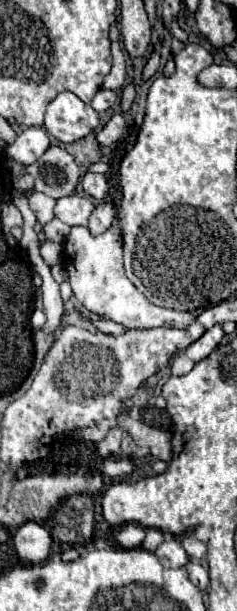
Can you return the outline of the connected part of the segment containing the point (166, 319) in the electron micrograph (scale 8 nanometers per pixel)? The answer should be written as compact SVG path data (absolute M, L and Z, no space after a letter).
M116 224L96 238L88 234L88 228L74 226L66 240L64 250L66 250L64 266L70 274L74 296L92 314L108 318L116 324L122 324L124 328L158 328L158 326L184 328L194 320L188 312L174 312L174 310L164 310L164 308L154 306L126 278L124 266L122 266L122 230Z

